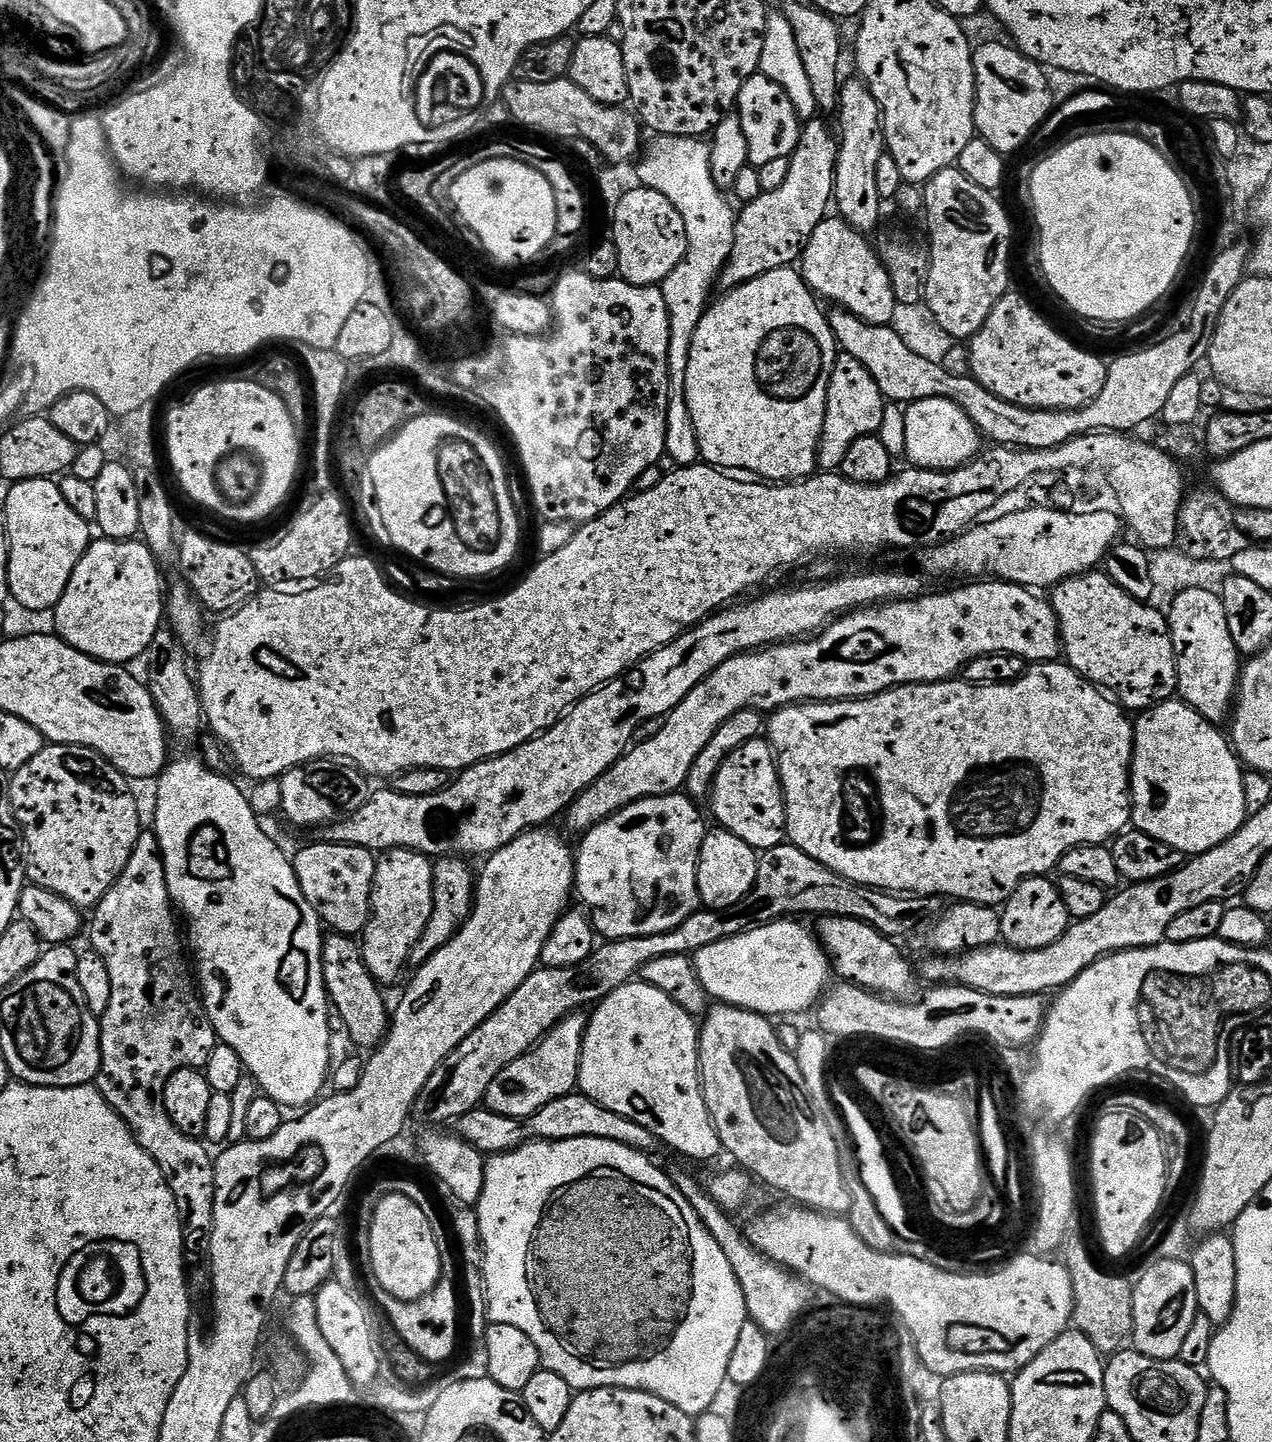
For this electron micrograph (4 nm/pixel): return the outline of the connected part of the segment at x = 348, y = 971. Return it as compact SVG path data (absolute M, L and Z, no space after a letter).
M328 934L324 938L324 957L322 958L324 989L328 991L330 1004L338 1008L345 1022L347 1038L360 1048L375 1050L388 1035L390 1008L384 1005L381 985L366 970L366 962L360 953L360 945L351 936Z

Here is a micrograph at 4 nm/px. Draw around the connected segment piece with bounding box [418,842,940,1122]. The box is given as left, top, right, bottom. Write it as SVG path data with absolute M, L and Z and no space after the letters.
M790 842L763 849L759 853L758 859L760 862L758 878L754 882L751 894L742 898L742 902L738 902L726 910L715 912L712 908L701 907L694 914L690 914L690 918L686 918L686 922L682 922L682 926L674 926L674 930L666 930L662 934L635 936L625 940L601 943L599 946L593 947L592 953L587 958L574 966L566 966L565 968L537 967L536 971L530 974L530 978L526 978L526 982L522 982L522 986L518 986L518 990L514 990L514 994L510 998L506 998L503 1006L489 1020L482 1022L482 1026L478 1026L474 1030L474 1034L467 1036L440 1063L438 1070L434 1070L434 1074L430 1074L430 1082L426 1082L418 1101L418 1112L424 1116L433 1116L436 1120L456 1122L467 1112L481 1107L484 1103L486 1090L490 1090L490 1082L494 1082L494 1078L498 1078L498 1074L502 1074L502 1070L506 1070L506 1066L510 1066L510 1062L522 1058L522 1054L526 1054L551 1028L558 1026L572 1013L587 1009L589 1006L595 1006L610 994L614 994L614 990L618 990L623 984L633 983L639 977L642 966L646 966L646 962L654 962L654 958L666 958L670 954L682 954L683 956L695 954L698 950L702 950L702 946L714 946L714 942L734 938L738 934L757 928L760 924L773 924L775 920L785 918L804 918L807 912L816 912L817 917L845 916L846 918L854 918L873 925L886 937L899 938L898 936L904 936L914 931L928 916L932 914L934 916L940 908L940 905L938 906L939 901L935 897L909 897L850 882L846 878L834 874L834 870L822 866L822 862L814 862L814 858L810 858L810 854L798 850Z

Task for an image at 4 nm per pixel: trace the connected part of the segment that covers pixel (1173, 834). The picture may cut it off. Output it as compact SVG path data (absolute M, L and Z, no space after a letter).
M1179 698L1165 700L1163 704L1155 704L1152 708L1141 711L1140 717L1135 717L1134 731L1136 741L1132 747L1132 818L1131 823L1134 825L1135 831L1150 834L1150 838L1158 838L1158 842L1166 842L1166 846L1174 846L1174 850L1185 854L1199 854L1210 850L1214 846L1218 846L1222 842L1226 842L1226 838L1230 838L1248 819L1249 814L1246 810L1246 794L1242 794L1242 778L1245 769L1242 767L1242 761L1236 755L1229 737L1220 733L1221 729L1213 724L1211 720L1202 718L1202 714L1198 714L1198 710L1194 710L1189 704L1185 704Z

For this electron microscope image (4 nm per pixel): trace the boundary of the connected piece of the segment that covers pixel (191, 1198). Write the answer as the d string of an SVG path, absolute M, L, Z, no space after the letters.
M141 831L138 842L130 854L130 862L122 874L110 886L110 890L96 903L92 916L91 951L96 952L110 969L110 1006L106 1014L99 1017L100 1022L100 1075L96 1077L95 1087L100 1089L102 1098L126 1122L134 1134L138 1146L158 1162L158 1170L174 1194L178 1206L180 1224L184 1227L184 1263L205 1263L208 1247L212 1241L214 1226L214 1194L216 1193L216 1165L209 1145L203 1139L187 1136L170 1122L166 1114L164 1091L170 1074L183 1068L204 1069L210 1058L210 1050L218 1043L218 1037L207 1012L194 976L188 973L188 964L184 961L186 944L182 939L182 928L176 925L178 912L172 903L172 896L166 886L164 856L160 852L160 843L155 831Z

